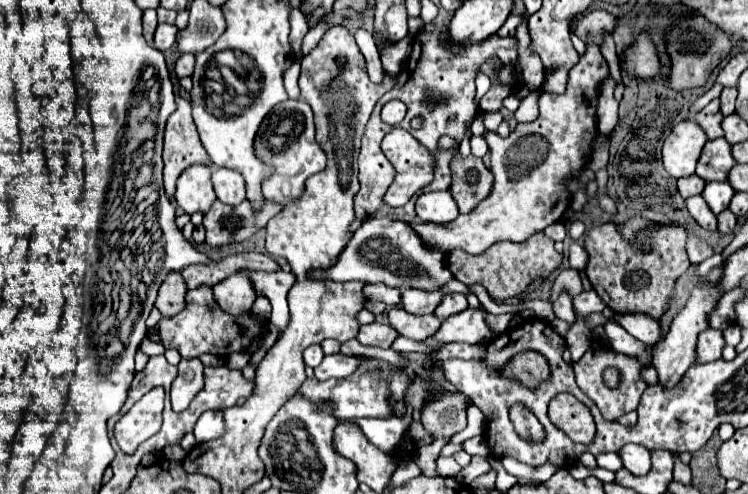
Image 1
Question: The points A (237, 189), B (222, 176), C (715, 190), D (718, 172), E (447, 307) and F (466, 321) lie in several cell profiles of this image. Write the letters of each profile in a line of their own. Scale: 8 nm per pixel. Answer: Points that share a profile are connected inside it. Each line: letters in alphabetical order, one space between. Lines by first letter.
A B
C
D
E
F

